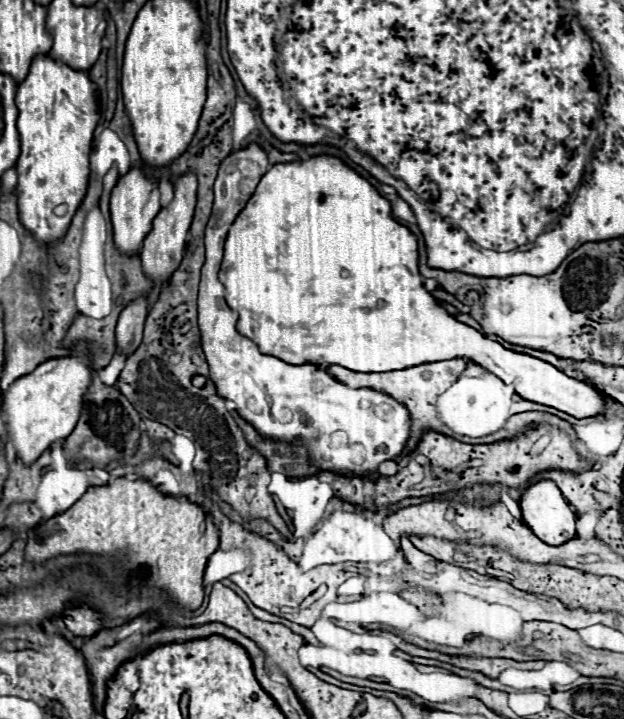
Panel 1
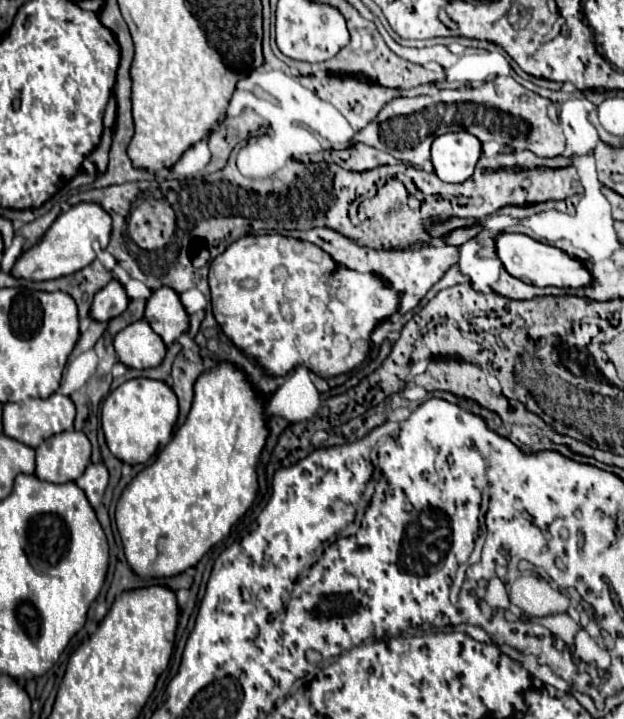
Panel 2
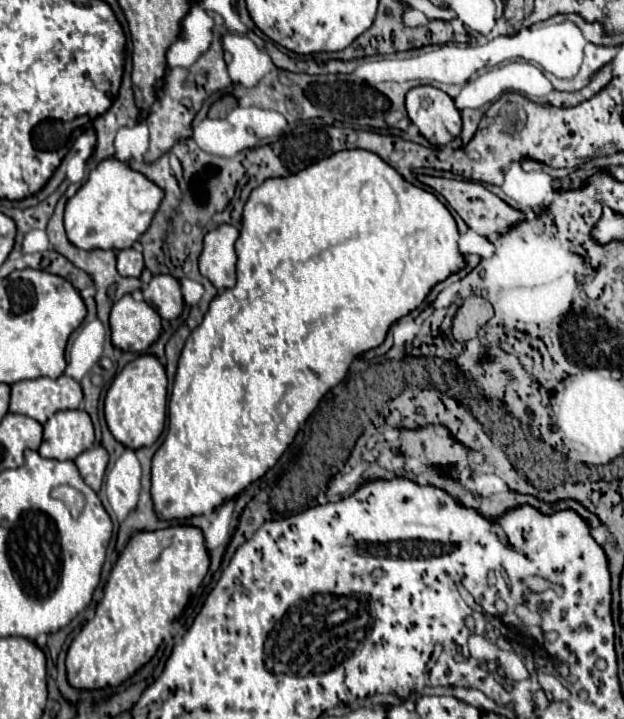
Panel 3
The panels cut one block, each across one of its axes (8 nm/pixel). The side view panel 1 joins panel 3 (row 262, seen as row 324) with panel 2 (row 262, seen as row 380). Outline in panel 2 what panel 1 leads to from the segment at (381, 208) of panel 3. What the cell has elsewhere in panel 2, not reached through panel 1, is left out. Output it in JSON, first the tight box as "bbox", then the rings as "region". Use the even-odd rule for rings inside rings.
{"bbox":[496,234,594,288],"region":[[[500,234],[496,238],[496,250],[498,250],[498,256],[500,256],[504,268],[512,276],[524,280],[526,284],[558,286],[558,288],[590,288],[590,286],[594,286],[594,276],[584,262],[580,262],[578,258],[570,256],[568,252],[564,252],[556,246],[538,242],[526,234]]]}

